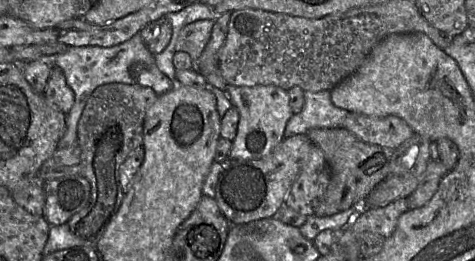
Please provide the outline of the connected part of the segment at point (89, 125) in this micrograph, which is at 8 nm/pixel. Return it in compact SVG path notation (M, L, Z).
M109 83L96 88L83 109L77 127L77 143L81 150L80 165L91 184L86 207L67 222L78 238L97 244L110 219L118 212L124 192L120 184L120 167L136 148L143 146L143 125L147 110L158 95L148 87Z

